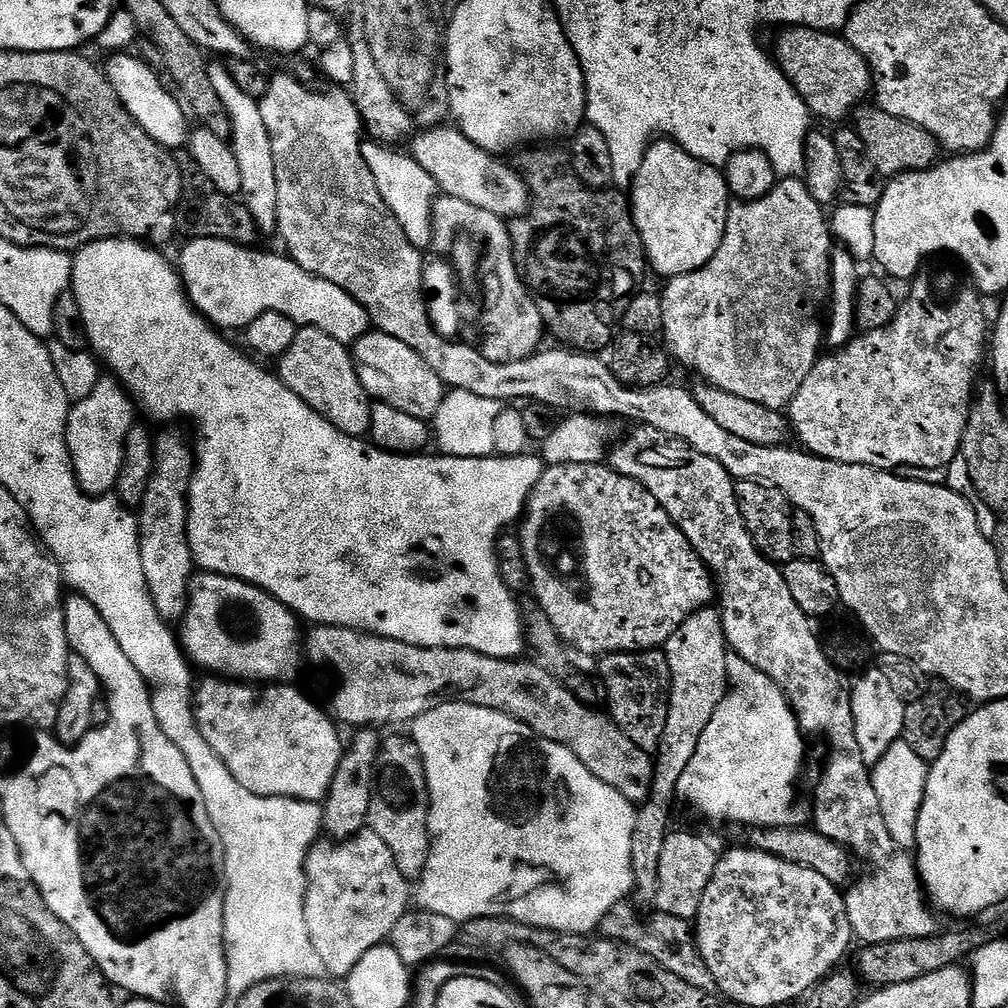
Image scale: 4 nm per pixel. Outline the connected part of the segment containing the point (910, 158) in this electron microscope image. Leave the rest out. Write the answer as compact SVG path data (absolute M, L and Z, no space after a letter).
M861 106L856 109L854 127L881 176L891 178L907 172L925 172L937 163L942 149L930 133L922 130L922 126L914 126L914 122L894 118L894 114L886 114L886 110L879 106L868 107Z

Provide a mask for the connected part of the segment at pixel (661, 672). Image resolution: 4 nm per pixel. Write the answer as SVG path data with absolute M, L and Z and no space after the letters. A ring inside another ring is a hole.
M662 650L646 652L611 652L598 660L598 676L604 679L602 692L608 695L607 715L638 746L649 754L655 754L662 742L662 730L666 730L668 713L668 685L671 684L668 655Z

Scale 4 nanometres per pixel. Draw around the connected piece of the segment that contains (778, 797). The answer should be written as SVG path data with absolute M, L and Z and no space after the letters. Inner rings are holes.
M735 654L729 655L728 687L729 690L724 695L724 700L718 706L718 710L714 710L714 718L710 718L710 726L706 726L706 730L702 730L702 738L698 742L698 750L694 750L694 758L690 758L690 766L686 766L686 770L682 774L679 795L690 807L697 808L708 820L721 820L724 824L745 824L745 829L748 830L754 828L797 827L801 820L800 812L796 809L796 779L800 776L800 759L804 756L805 740L800 730L800 723L797 722L796 715L792 712L784 692L778 690L776 683L770 678L766 678L766 674L762 674L762 670L750 666L750 662L746 662L746 658Z

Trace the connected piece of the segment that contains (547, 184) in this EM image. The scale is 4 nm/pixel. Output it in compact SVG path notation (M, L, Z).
M540 146L525 152L518 171L528 184L530 207L510 224L516 268L532 291L532 301L542 314L545 329L551 335L553 332L561 345L577 352L603 353L616 336L629 297L637 291L636 280L643 278L644 268L646 272L644 243L632 221L629 197L620 190L588 188L580 181L567 151L555 152L552 146Z

